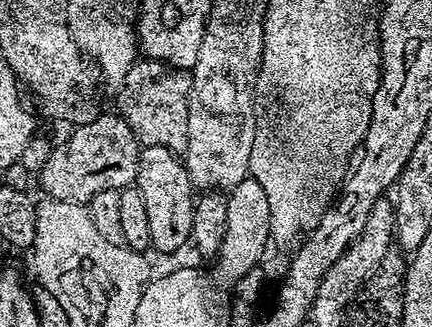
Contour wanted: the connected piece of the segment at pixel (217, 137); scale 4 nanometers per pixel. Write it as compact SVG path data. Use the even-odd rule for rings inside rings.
M215 76L209 84L189 85L188 144L183 159L194 189L230 190L248 177L251 149L257 129L258 86L259 80L223 80L219 76Z

